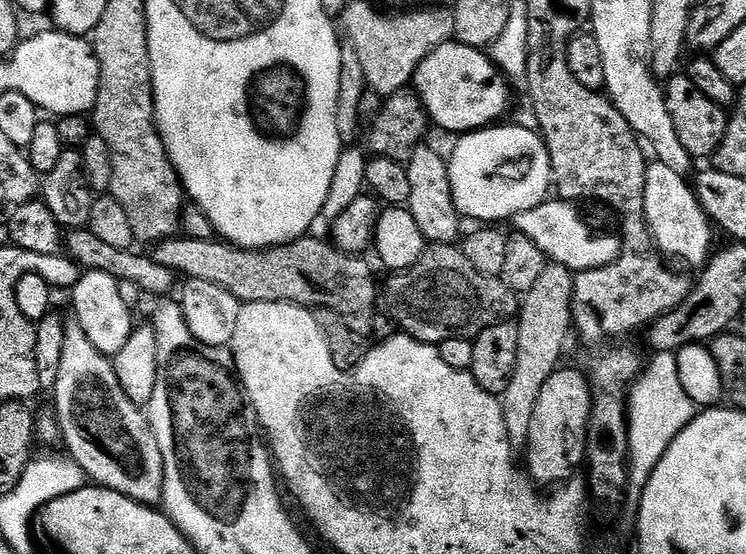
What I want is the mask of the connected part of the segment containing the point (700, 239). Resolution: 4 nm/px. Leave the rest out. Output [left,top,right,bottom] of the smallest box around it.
[644,162,713,270]

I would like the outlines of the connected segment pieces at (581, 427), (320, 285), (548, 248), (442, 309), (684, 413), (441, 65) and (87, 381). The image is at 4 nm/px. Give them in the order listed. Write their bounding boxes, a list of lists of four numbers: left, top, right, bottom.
[[526,366,593,486],[154,234,378,337],[514,198,622,274],[382,244,518,345],[628,352,698,493],[411,42,512,134],[54,322,164,505]]

